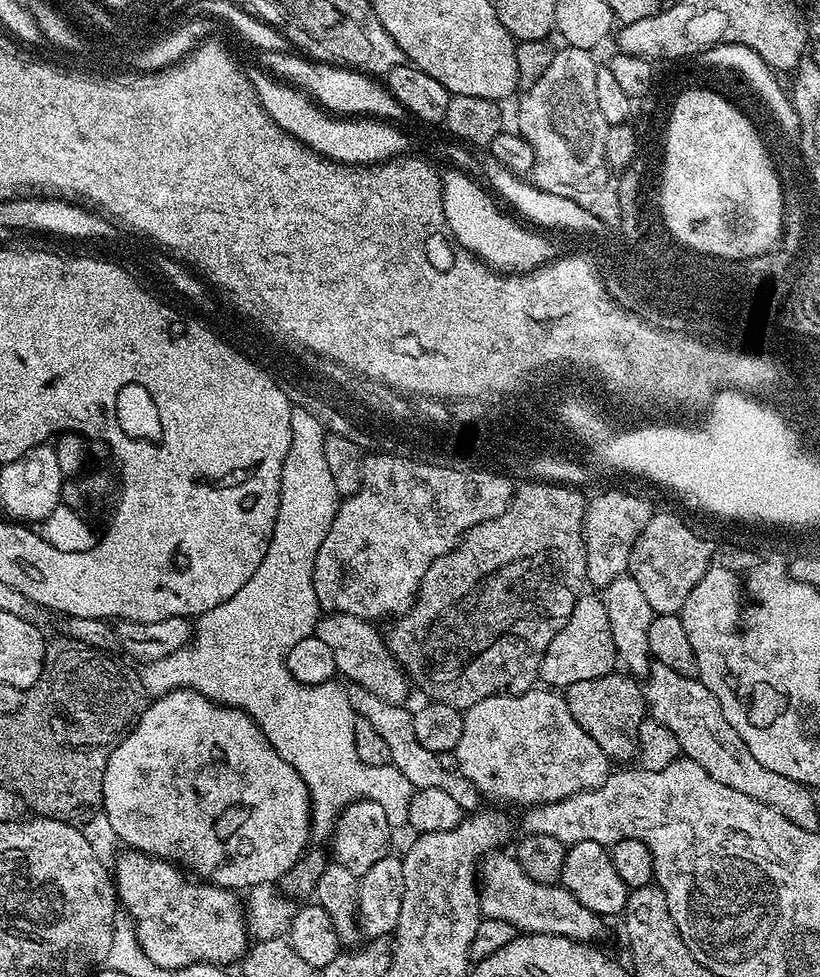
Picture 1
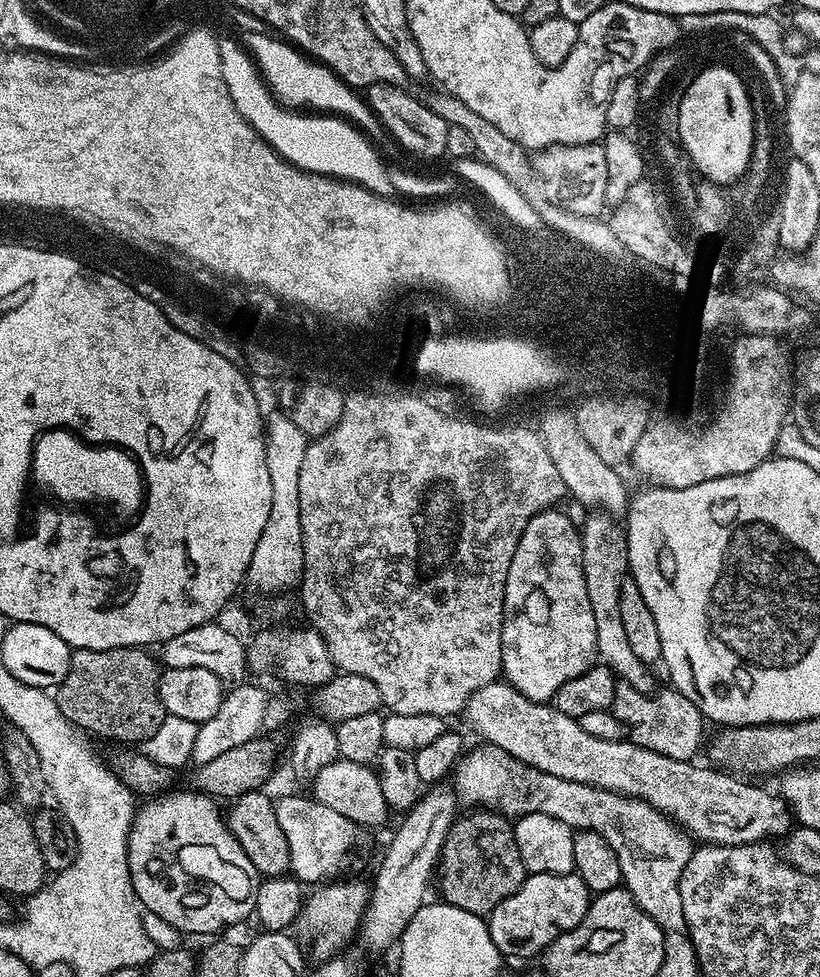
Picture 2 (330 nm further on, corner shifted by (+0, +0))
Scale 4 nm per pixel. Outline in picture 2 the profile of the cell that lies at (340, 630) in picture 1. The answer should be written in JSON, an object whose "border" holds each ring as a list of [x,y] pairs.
{"border":[[[507,682],[487,684],[480,690],[474,690],[474,694],[470,694],[464,705],[462,716],[463,719],[468,719],[469,726],[480,735],[481,741],[506,750],[508,755],[523,764],[546,774],[554,774],[554,778],[595,784],[597,788],[606,788],[611,792],[620,792],[623,796],[632,796],[636,800],[645,800],[680,825],[689,836],[704,844],[759,844],[772,838],[768,836],[782,838],[794,827],[794,813],[790,805],[775,791],[767,792],[766,789],[759,788],[756,782],[749,782],[728,770],[715,766],[703,768],[699,762],[678,761],[666,754],[646,750],[646,746],[638,746],[627,738],[594,738],[594,734],[586,734],[586,730],[582,730],[579,720],[562,714],[562,710],[551,703],[526,698]]]}

